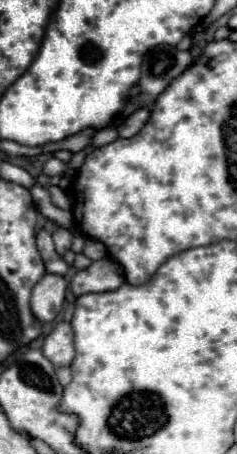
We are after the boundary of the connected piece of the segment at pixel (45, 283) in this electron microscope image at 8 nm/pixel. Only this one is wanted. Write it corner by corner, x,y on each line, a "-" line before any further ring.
45,275
31,291
31,311
41,323
51,323
63,307
67,283
59,275

